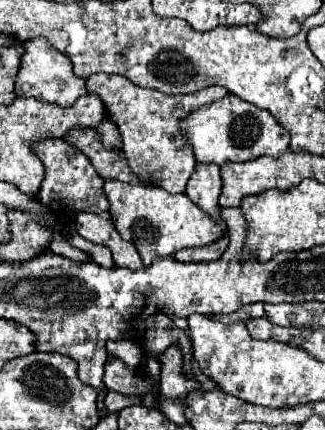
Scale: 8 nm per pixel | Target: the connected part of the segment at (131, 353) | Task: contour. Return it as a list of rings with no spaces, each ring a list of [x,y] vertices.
[[[111,340],[107,342],[107,352],[113,356],[119,356],[129,368],[135,368],[143,362],[143,350],[133,340]]]

